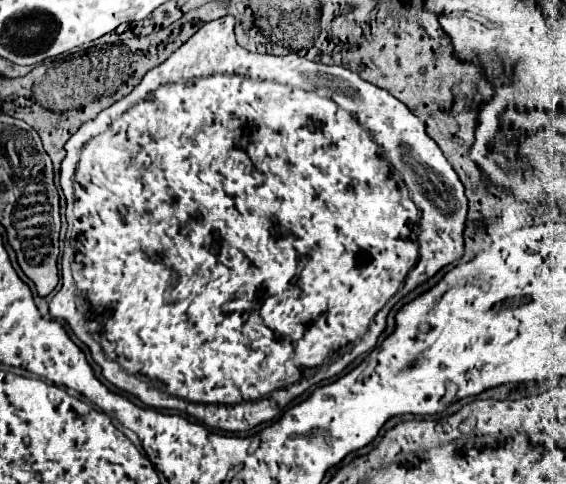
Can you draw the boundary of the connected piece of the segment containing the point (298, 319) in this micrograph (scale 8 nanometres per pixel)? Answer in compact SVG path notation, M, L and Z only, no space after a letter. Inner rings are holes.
M223 16L223 18L217 18L217 20L201 26L197 30L197 34L193 34L163 64L159 64L157 68L153 68L145 74L141 84L129 94L129 102L139 100L139 102L135 102L135 106L127 106L127 110L123 110L123 114L115 114L115 118L107 118L107 110L103 110L95 120L83 124L69 138L69 146L79 148L79 144L81 144L81 150L79 150L79 160L77 160L75 176L73 176L73 208L71 208L71 216L67 214L69 228L67 228L65 252L63 252L61 262L62 287L55 294L55 298L49 302L49 312L54 320L62 320L63 317L68 324L71 324L71 328L79 336L79 340L83 340L91 348L93 360L101 366L103 376L113 386L139 398L145 406L181 410L185 414L199 416L197 420L203 420L205 424L209 424L213 428L221 428L221 430L229 430L229 432L245 432L245 430L253 430L255 426L259 426L263 422L275 420L293 398L299 398L303 392L307 392L311 386L319 384L321 380L341 374L345 364L351 364L357 356L373 350L379 336L383 334L383 330L387 326L387 314L393 310L393 306L401 298L405 298L411 290L415 290L419 284L423 284L425 280L435 276L441 268L445 268L447 264L451 264L463 256L467 196L465 196L465 188L463 188L457 172L447 162L447 158L443 156L439 146L425 134L425 126L419 122L419 118L415 118L403 102L399 102L397 98L387 94L387 90L381 90L381 88L361 80L359 74L355 74L347 68L315 64L297 54L269 56L269 54L247 52L245 48L241 48L235 42L233 26L235 26L233 16ZM419 218L421 218L421 224L419 224L419 242L417 242L415 226L417 226Z

